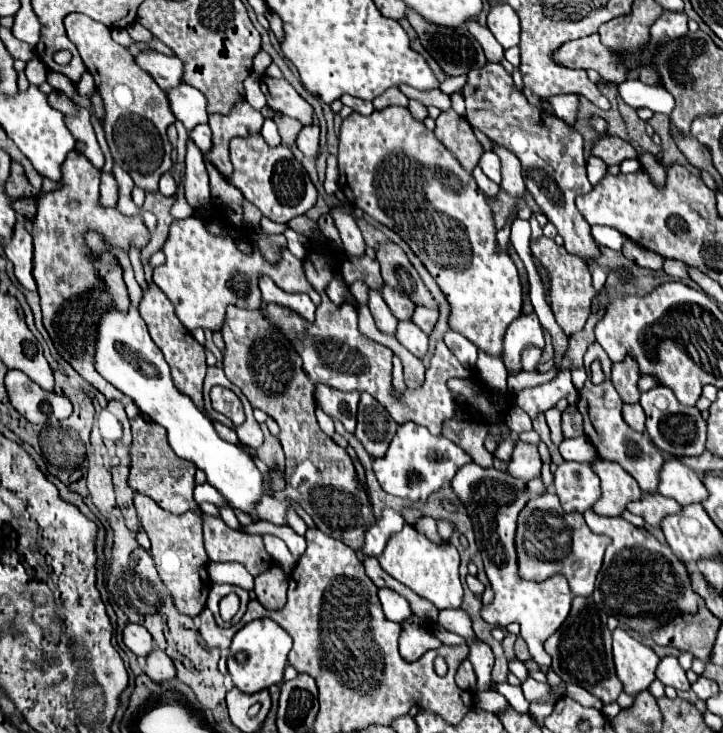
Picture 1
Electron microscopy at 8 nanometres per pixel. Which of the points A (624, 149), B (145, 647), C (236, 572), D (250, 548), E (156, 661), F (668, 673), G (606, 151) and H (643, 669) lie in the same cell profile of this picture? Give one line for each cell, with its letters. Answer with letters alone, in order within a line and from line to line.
A G
B
C
D
E
F
H

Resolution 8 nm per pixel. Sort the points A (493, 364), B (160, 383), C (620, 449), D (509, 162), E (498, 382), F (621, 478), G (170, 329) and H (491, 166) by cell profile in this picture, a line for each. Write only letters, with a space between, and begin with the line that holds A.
A E
B
C
D
F
G
H

